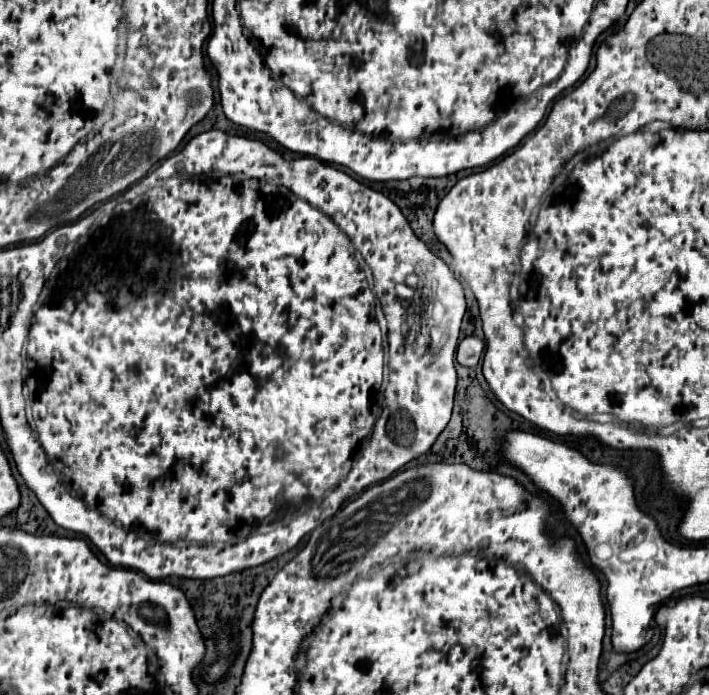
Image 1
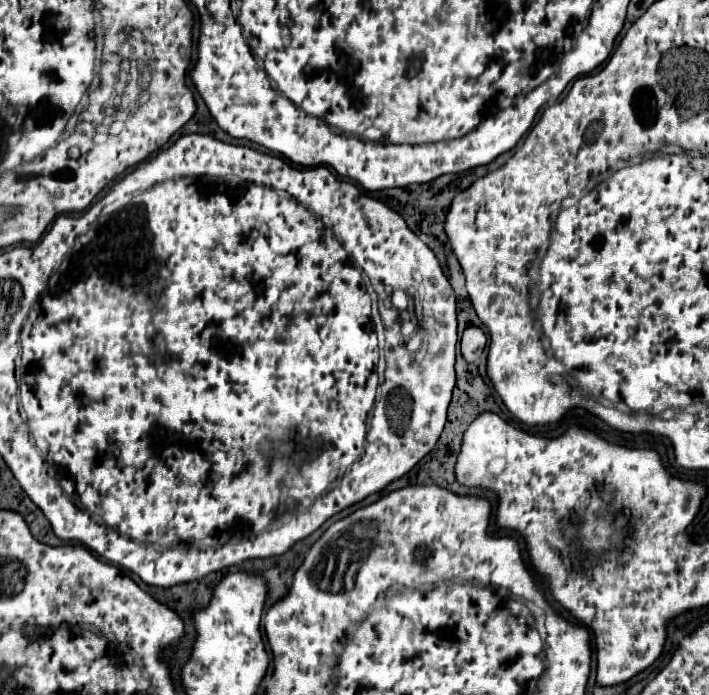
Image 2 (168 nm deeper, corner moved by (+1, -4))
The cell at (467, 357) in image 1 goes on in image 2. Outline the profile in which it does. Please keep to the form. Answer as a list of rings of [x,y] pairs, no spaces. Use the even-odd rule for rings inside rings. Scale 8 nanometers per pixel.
[[[468,326],[462,334],[462,340],[460,340],[460,350],[462,350],[464,360],[466,362],[476,362],[482,356],[484,346],[486,346],[484,330],[478,328],[478,326]]]

